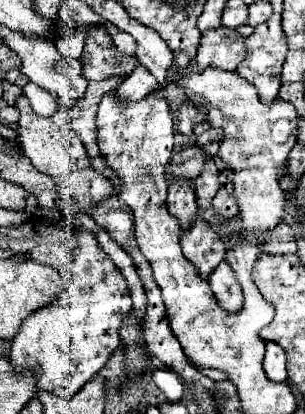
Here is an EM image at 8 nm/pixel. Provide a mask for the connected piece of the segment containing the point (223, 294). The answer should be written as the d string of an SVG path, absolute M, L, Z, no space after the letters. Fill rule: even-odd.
M226 261L216 267L216 271L210 277L210 289L216 295L218 305L228 313L239 311L243 306L244 297L241 286L237 285L237 279L234 271L228 267Z

